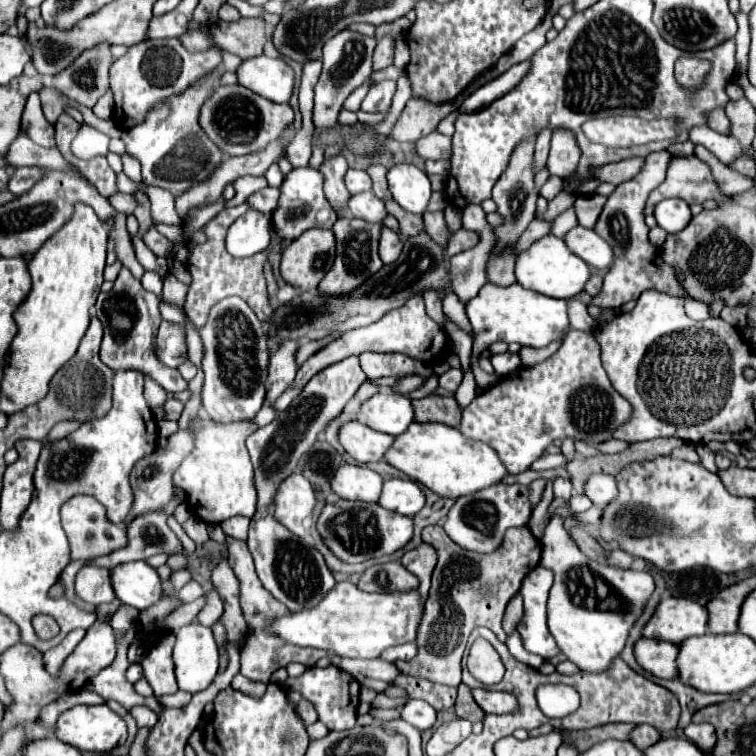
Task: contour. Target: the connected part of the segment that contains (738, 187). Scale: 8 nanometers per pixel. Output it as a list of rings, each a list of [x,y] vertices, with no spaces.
[[[697,146],[695,156],[699,160],[703,160],[705,164],[709,164],[709,168],[713,172],[713,178],[715,178],[715,184],[723,194],[739,194],[739,192],[745,192],[745,190],[749,190],[753,186],[751,178],[741,176],[737,170],[721,164],[711,152],[707,152],[707,148]]]

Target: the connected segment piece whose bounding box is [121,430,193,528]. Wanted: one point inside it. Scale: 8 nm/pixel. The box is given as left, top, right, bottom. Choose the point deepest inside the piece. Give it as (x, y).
(151, 481)

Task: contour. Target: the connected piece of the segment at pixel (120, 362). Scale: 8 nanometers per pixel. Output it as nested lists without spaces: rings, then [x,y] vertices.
[[[127,266],[121,268],[113,290],[111,290],[111,304],[107,310],[101,310],[99,314],[101,324],[105,328],[105,336],[101,342],[101,360],[111,368],[111,370],[125,370],[125,368],[135,368],[141,370],[143,374],[149,374],[153,380],[157,380],[169,394],[183,392],[187,390],[187,382],[181,378],[177,370],[165,368],[157,356],[155,356],[155,336],[157,328],[161,324],[159,316],[159,296],[143,290],[141,282],[133,278]]]

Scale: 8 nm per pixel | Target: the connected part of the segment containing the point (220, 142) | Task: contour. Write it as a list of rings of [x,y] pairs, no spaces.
[[[219,86],[215,94],[201,108],[201,128],[205,134],[221,148],[221,152],[229,156],[245,156],[267,148],[273,140],[277,140],[287,126],[295,120],[295,112],[289,104],[275,104],[249,88],[237,86]]]

